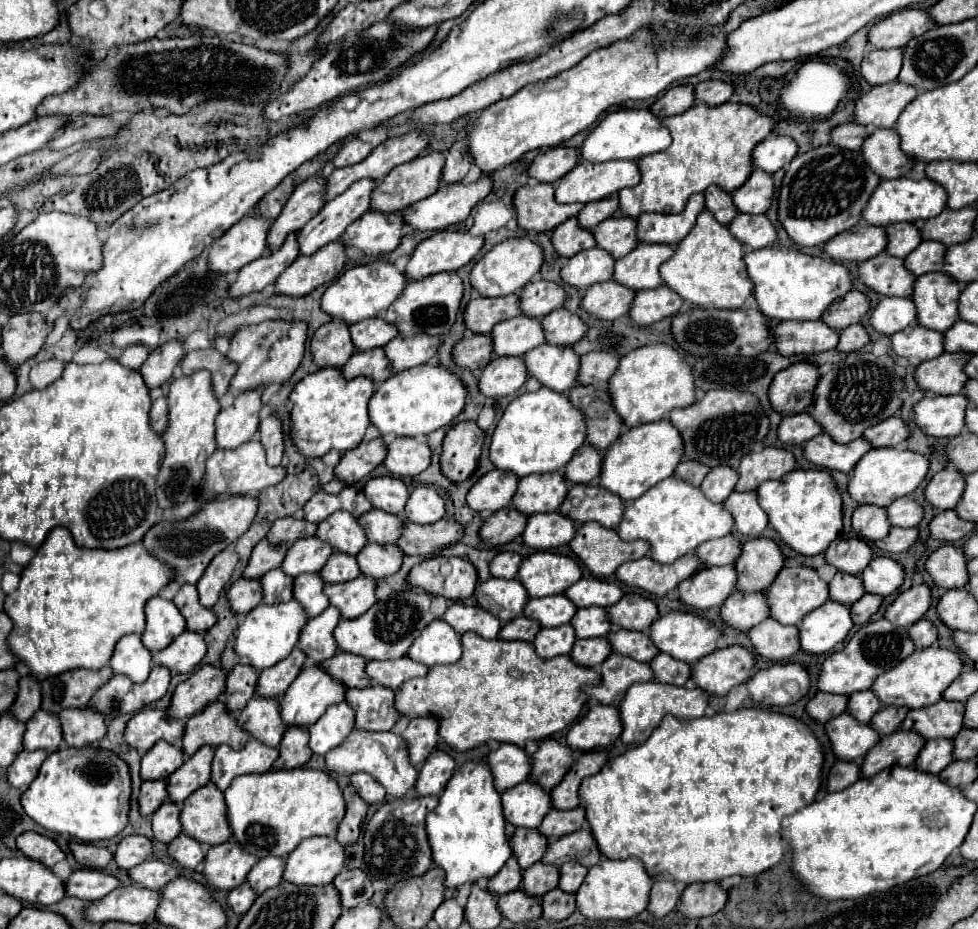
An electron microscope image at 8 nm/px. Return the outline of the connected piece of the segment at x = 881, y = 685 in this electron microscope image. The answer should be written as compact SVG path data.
M926 647L908 655L902 663L898 663L898 667L882 673L874 681L874 687L870 689L874 691L874 695L884 707L920 709L920 707L938 703L944 689L960 675L960 669L962 669L962 661L958 653L942 649L942 647Z

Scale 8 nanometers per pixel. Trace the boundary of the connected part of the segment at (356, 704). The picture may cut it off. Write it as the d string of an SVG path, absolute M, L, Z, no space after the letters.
M382 685L346 689L346 703L356 713L356 729L390 731L400 719L400 713L394 709L394 691Z

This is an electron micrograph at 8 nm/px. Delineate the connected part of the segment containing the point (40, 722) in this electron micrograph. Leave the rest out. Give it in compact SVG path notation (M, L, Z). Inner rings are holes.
M40 709L34 717L26 723L22 745L26 751L48 749L56 751L62 745L62 729L56 715Z

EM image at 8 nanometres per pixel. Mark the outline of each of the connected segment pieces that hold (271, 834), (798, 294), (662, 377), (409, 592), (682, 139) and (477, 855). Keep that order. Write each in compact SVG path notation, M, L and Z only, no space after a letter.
M290 769L290 771L266 771L256 775L244 775L224 791L226 817L232 829L232 839L258 859L266 855L286 857L306 837L332 835L340 819L344 817L344 797L338 783L324 771L316 769Z
M758 249L744 255L748 277L754 283L752 295L764 317L776 321L816 321L824 309L852 287L850 273L832 259L810 257L796 249Z
M644 345L620 359L612 379L608 379L608 393L612 409L620 415L622 423L632 429L644 423L666 419L670 411L694 403L694 377L682 355L670 345Z
M408 587L400 593L390 595L388 599L384 599L384 603L376 603L374 607L370 607L370 611L366 611L366 615L360 615L358 619L340 619L340 623L334 629L338 651L354 653L368 661L404 657L412 641L434 619L430 613L430 601L430 593L424 593L422 589L414 591Z
M724 103L718 107L708 107L708 105L694 105L688 111L684 111L682 115L674 115L674 117L666 117L662 119L662 125L670 131L672 135L672 145L662 151L662 153L652 153L646 155L638 161L638 169L640 169L640 183L636 187L630 189L622 189L620 195L620 213L624 217L638 217L642 213L668 213L668 215L676 215L682 213L686 201L690 195L694 193L702 193L706 187L710 185L718 185L720 189L724 189L726 193L736 191L752 173L752 161L750 161L750 153L752 149L768 137L768 133L772 131L772 119L760 115L754 107L750 105L738 105L738 103Z
M468 761L448 781L438 807L426 815L426 833L430 839L434 865L446 873L446 889L458 889L464 883L494 877L510 859L512 851L504 833L500 793L494 789L486 763Z

